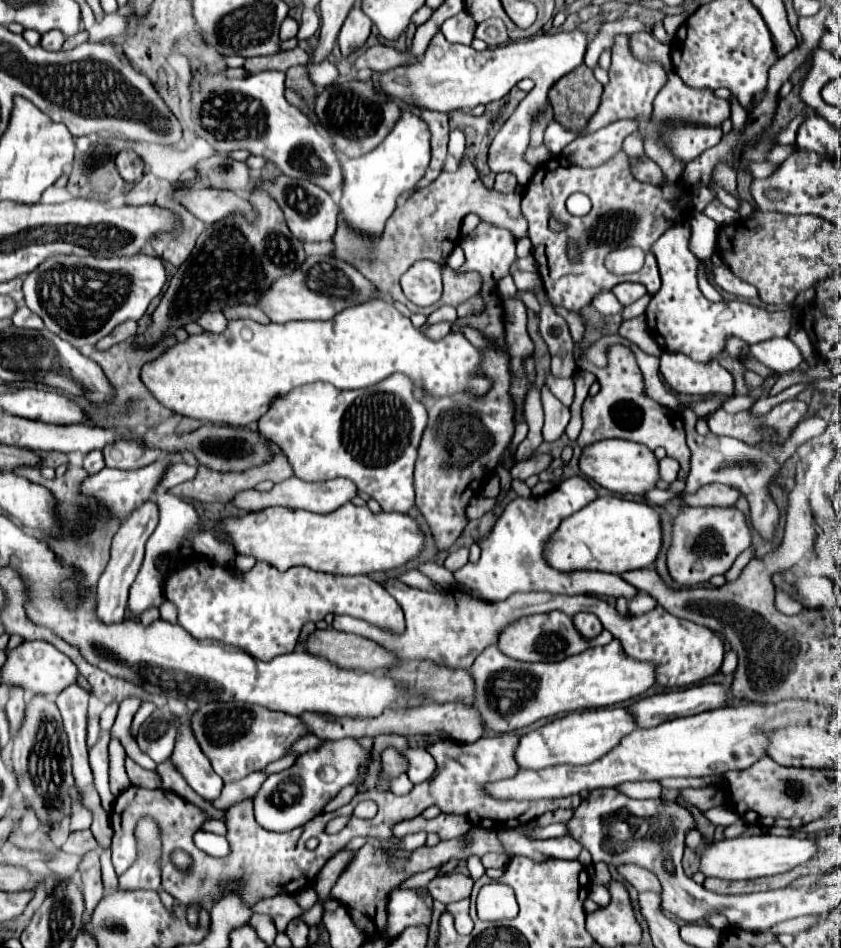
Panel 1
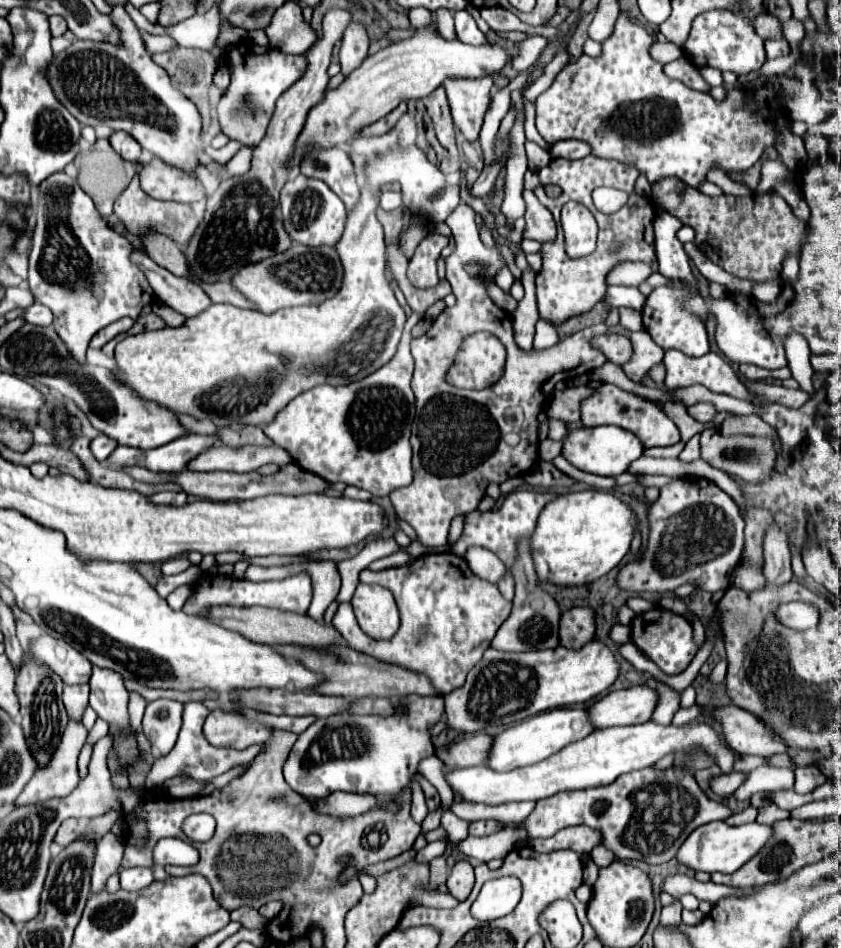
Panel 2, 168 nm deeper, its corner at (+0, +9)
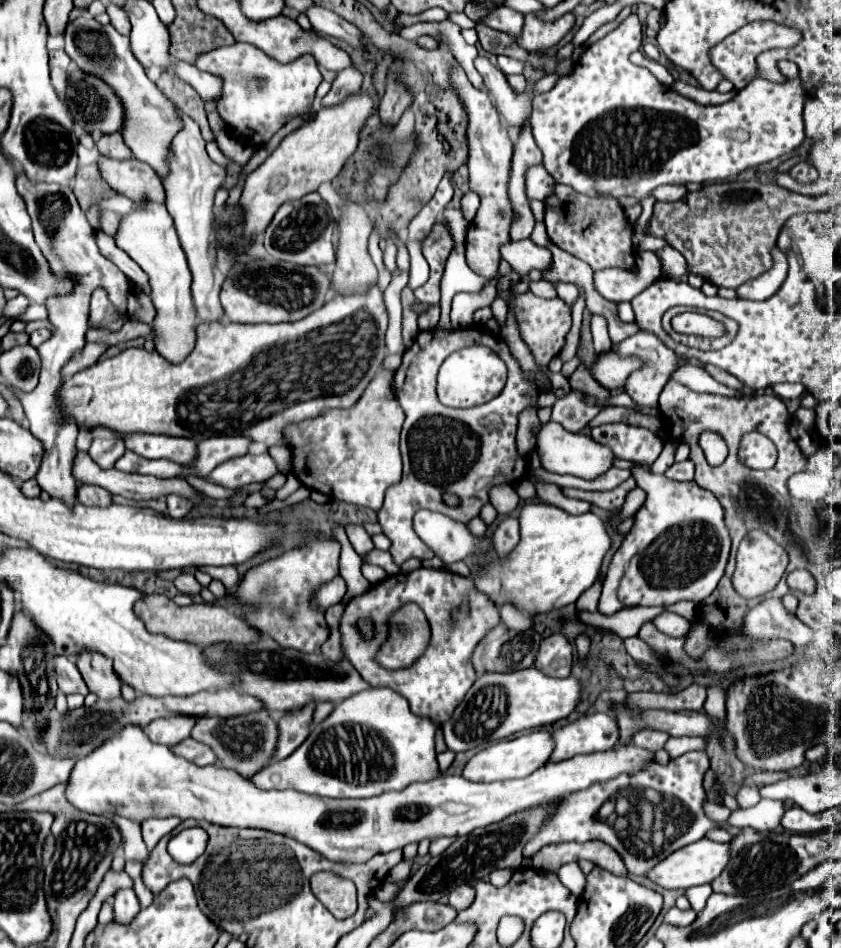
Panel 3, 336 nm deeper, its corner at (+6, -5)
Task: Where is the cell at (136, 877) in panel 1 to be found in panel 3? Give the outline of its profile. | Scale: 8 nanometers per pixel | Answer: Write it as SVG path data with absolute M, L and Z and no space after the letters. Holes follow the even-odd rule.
M120 889L114 897L114 919L118 923L130 923L138 911L140 903L134 889Z

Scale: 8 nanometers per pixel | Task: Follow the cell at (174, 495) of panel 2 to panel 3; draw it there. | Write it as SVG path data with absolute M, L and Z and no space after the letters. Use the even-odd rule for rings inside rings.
M170 495L166 499L166 503L168 503L168 515L174 517L174 519L186 517L190 513L190 509L192 509L192 503L186 501L186 499L180 499L178 495Z

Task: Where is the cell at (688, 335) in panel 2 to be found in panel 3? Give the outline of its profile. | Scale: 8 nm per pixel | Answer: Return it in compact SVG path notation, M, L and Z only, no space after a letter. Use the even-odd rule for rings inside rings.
M640 329L636 335L628 337L624 343L614 345L612 351L620 353L620 355L638 355L640 359L646 361L646 365L644 365L640 371L636 371L636 373L632 373L632 375L628 377L626 387L624 387L626 393L628 393L638 405L656 405L656 403L658 403L658 397L660 397L660 393L662 393L662 389L664 389L664 385L670 381L670 375L672 375L678 367L690 363L688 357L676 355L676 351L670 351L670 347L666 347L656 335L652 335L650 331L644 331L644 329Z

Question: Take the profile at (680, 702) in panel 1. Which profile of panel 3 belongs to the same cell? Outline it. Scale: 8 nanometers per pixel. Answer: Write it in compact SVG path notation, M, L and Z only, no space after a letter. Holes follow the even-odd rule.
M608 713L584 715L554 731L554 753L550 761L564 761L578 753L608 751L618 745L618 719Z

